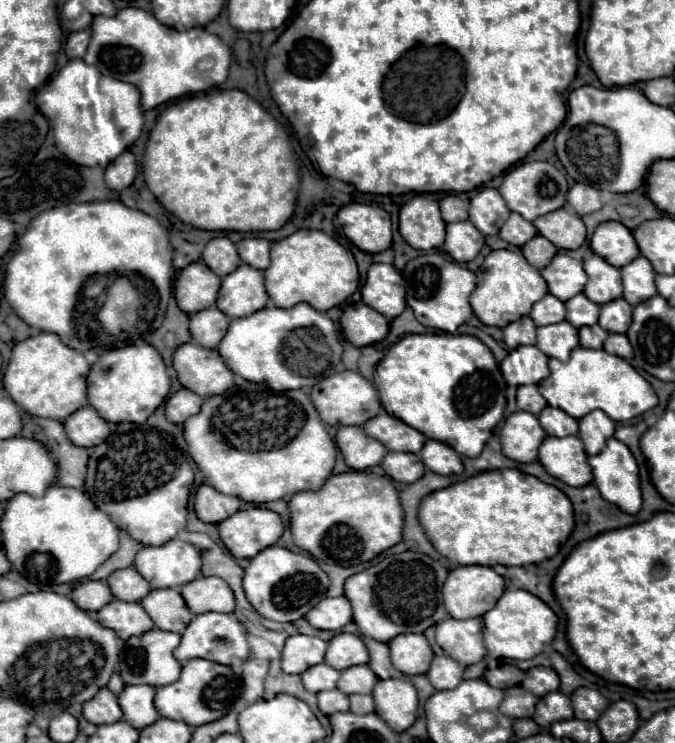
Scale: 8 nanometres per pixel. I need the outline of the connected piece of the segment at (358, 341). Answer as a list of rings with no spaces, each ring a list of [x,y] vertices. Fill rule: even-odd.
[[[351,304],[341,316],[343,336],[357,348],[381,342],[389,332],[389,320],[367,304]]]

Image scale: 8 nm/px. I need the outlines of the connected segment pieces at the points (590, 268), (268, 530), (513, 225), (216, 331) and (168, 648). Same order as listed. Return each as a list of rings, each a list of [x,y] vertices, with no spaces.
[[[591,256],[583,262],[583,268],[587,272],[587,284],[583,294],[593,300],[595,304],[607,304],[611,300],[621,298],[621,274],[617,268],[607,264],[601,256]]]
[[[267,508],[239,510],[217,524],[225,548],[235,558],[253,558],[267,546],[273,546],[283,534],[281,516]]]
[[[511,212],[509,220],[503,224],[503,228],[501,228],[501,232],[499,232],[499,236],[501,236],[505,242],[513,244],[513,246],[523,246],[523,244],[529,242],[535,234],[537,234],[537,228],[535,228],[529,220],[525,220],[521,214],[517,214],[517,212]]]
[[[205,308],[191,316],[189,332],[197,344],[203,348],[217,348],[223,340],[231,318],[225,316],[219,308]]]
[[[159,628],[129,638],[119,656],[119,676],[123,678],[125,684],[149,684],[155,688],[171,684],[181,674],[181,664],[173,656],[173,650],[179,646],[179,642],[181,642],[179,634],[165,632]]]

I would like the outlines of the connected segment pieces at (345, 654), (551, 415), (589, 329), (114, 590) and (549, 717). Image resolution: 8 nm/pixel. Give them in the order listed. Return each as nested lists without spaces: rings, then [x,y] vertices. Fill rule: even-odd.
[[[341,632],[329,640],[325,662],[329,666],[333,666],[335,670],[345,670],[345,668],[355,666],[355,664],[367,664],[369,652],[359,636]]]
[[[545,406],[541,410],[539,422],[549,436],[563,438],[563,436],[575,436],[577,434],[577,420],[573,416],[569,416],[567,412],[553,408],[553,406]]]
[[[599,324],[585,326],[579,330],[579,344],[583,348],[603,348],[603,342],[607,336],[609,336],[609,332],[605,332]]]
[[[123,568],[113,572],[107,578],[107,584],[111,588],[111,594],[117,600],[125,602],[141,602],[151,592],[149,582],[135,568]]]
[[[551,692],[537,702],[535,720],[539,724],[553,724],[559,720],[569,720],[569,718],[573,718],[573,708],[571,708],[569,696],[561,694],[561,692]]]

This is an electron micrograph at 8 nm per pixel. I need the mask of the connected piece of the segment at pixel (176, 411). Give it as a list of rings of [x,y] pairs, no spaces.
[[[181,388],[179,392],[175,392],[167,400],[167,404],[165,404],[165,416],[173,424],[183,424],[189,416],[193,416],[193,414],[199,412],[201,404],[203,404],[201,396],[197,396],[195,392],[189,392],[187,388]]]

